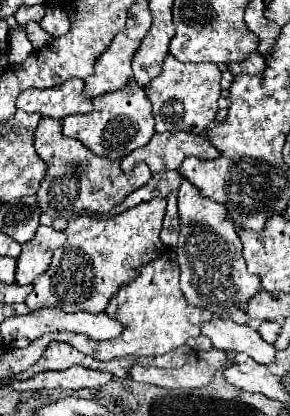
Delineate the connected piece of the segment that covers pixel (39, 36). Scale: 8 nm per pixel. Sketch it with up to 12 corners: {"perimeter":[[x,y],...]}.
{"perimeter":[[27,23],[27,35],[33,49],[41,49],[53,41],[39,23]]}

